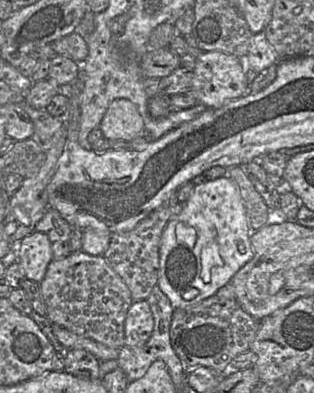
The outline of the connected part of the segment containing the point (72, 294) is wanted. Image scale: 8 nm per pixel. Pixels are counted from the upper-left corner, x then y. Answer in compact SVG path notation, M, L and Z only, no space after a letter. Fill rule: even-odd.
M80 250L65 258L53 259L39 284L46 316L53 324L111 348L126 346L124 323L134 301L125 282L103 255L92 256Z

